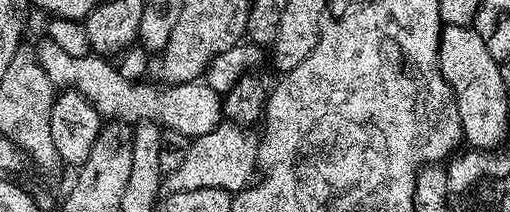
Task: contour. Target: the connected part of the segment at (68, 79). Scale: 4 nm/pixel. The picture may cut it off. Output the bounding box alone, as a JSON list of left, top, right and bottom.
[34,37,222,140]

